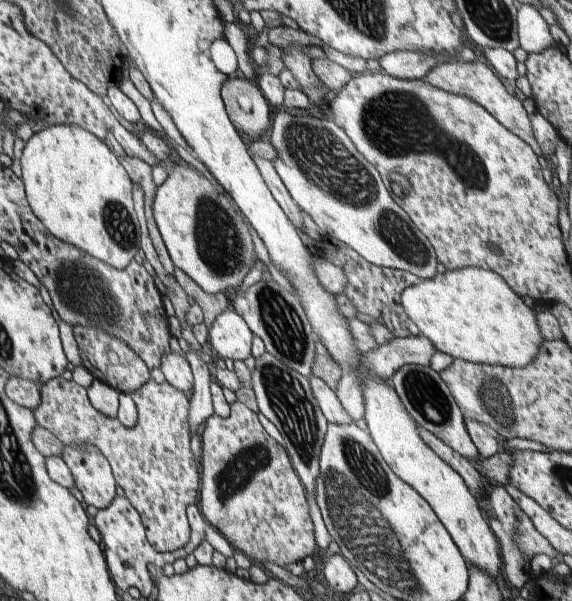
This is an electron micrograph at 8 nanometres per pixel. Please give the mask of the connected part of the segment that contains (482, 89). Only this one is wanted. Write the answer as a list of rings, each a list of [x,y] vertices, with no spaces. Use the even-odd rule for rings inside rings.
[[[481,58],[466,62],[464,59],[448,60],[436,64],[434,68],[427,71],[424,78],[432,83],[432,86],[439,87],[442,90],[462,95],[475,100],[480,103],[490,114],[495,116],[508,130],[511,130],[514,134],[523,138],[534,150],[536,154],[544,156],[543,150],[540,150],[540,145],[537,140],[534,140],[533,124],[530,124],[530,118],[528,118],[528,112],[524,110],[522,101],[518,98],[514,98],[502,84],[502,80],[492,72],[492,68],[489,64],[483,61]]]

